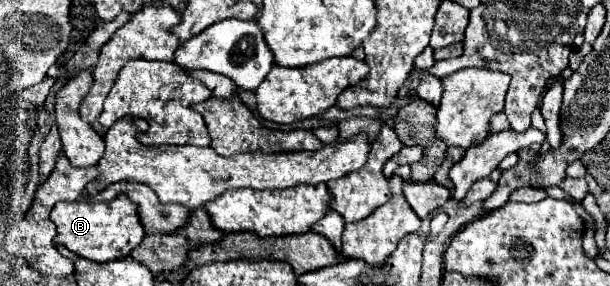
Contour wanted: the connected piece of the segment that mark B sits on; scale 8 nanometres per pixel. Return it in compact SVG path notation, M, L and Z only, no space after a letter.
M119 194L115 200L103 204L89 204L85 200L57 202L51 212L51 220L57 224L57 236L53 244L63 244L77 256L93 262L125 258L145 238L145 228L139 220L139 206L133 204L125 194Z

